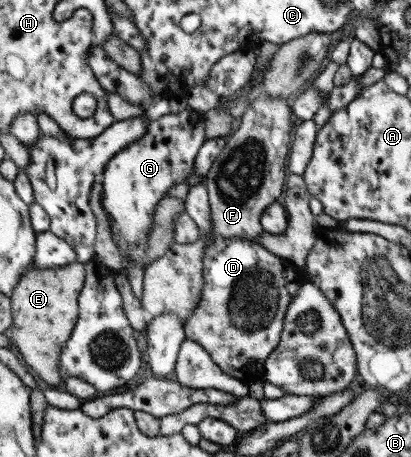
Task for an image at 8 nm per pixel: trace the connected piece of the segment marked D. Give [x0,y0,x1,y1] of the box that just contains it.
[184,184,308,385]

